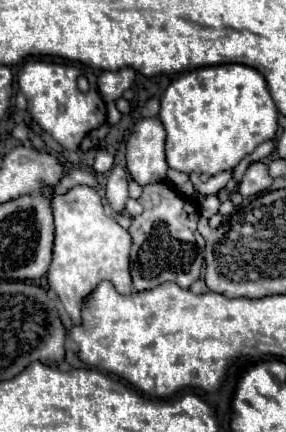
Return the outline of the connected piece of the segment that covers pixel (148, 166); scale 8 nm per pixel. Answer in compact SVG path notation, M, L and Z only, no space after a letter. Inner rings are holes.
M141 118L127 140L127 170L141 186L165 180L165 128L159 118Z

